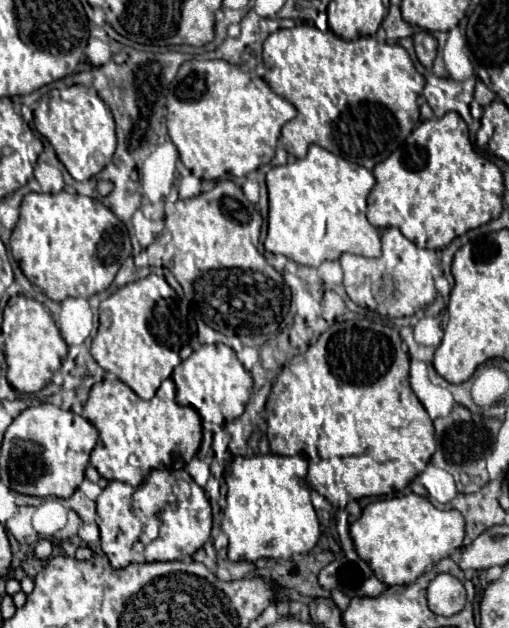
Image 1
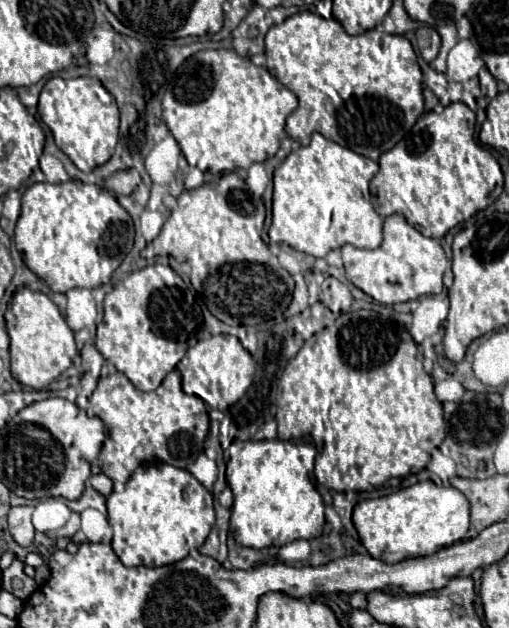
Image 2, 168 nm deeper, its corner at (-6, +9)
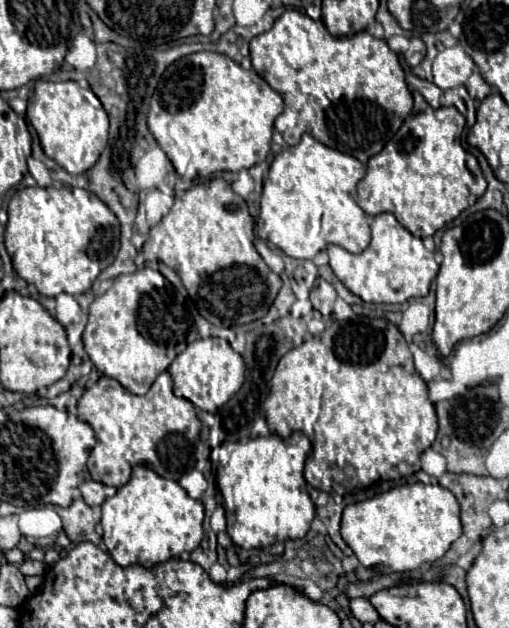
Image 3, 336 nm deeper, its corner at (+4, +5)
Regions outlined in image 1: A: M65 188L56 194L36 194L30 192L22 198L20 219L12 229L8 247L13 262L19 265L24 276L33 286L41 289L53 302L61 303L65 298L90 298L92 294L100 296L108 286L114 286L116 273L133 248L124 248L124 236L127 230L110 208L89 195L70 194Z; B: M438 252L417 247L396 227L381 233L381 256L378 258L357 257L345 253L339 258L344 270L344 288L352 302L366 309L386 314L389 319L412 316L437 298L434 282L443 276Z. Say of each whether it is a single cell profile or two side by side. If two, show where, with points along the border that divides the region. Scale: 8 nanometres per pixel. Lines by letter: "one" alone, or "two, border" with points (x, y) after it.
A: one
B: one

